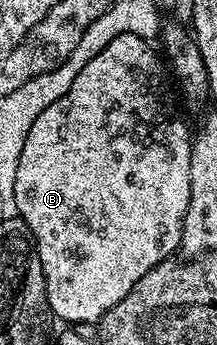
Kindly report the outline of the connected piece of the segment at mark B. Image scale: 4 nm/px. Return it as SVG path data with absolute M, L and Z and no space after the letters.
M116 35L112 43L108 43L72 79L72 87L52 103L52 107L44 107L36 123L32 123L32 131L28 131L28 139L24 139L24 151L20 151L20 167L16 167L16 207L18 216L28 227L34 236L34 245L40 255L40 267L44 271L44 287L46 288L46 302L51 314L62 321L70 321L71 326L93 325L148 271L155 269L160 262L173 258L179 252L182 243L182 224L184 215L188 211L188 199L190 198L190 143L192 129L182 122L178 109L174 106L174 97L170 94L172 81L168 76L167 66L154 54L154 49L149 40L136 35Z

